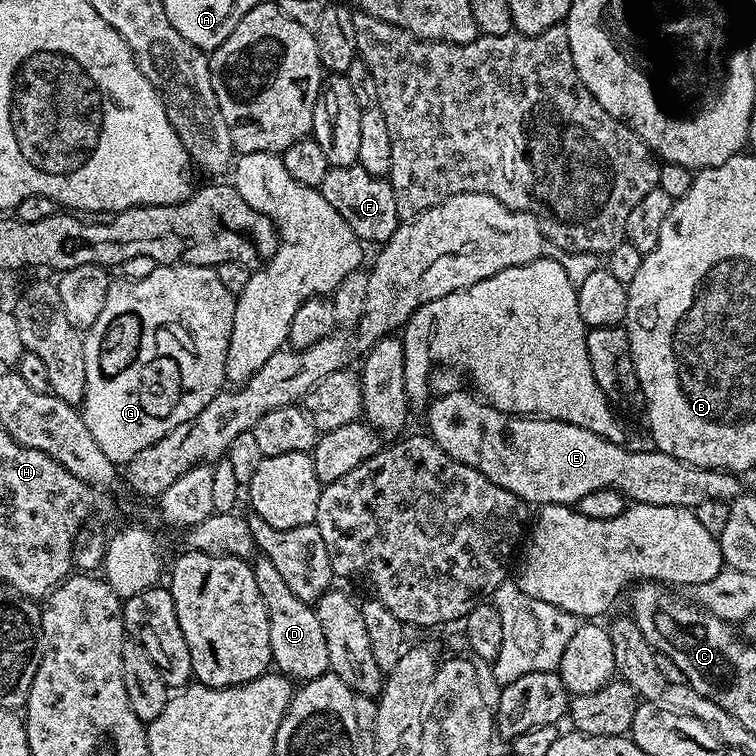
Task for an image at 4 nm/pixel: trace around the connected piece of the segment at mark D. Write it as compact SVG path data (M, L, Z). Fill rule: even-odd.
M255 557L252 573L254 582L258 582L258 594L262 594L262 602L268 611L270 650L275 671L296 682L307 682L325 676L330 671L330 653L326 650L326 638L322 635L322 625L316 617L315 607L296 597L290 586L286 586L286 581L278 575L274 562L266 557Z

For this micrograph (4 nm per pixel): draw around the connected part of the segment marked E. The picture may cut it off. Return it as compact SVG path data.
M452 392L437 400L435 397L426 408L427 435L450 458L486 474L490 482L502 486L502 490L510 490L510 494L529 506L576 506L586 494L607 488L615 488L637 504L693 510L702 506L702 502L731 502L742 495L741 477L735 472L699 468L659 450L626 450L622 444L594 434L594 430L582 430L582 426L567 424L565 420L511 416L472 396Z

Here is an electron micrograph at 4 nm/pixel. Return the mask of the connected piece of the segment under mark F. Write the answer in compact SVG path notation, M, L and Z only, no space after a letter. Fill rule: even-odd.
M361 164L329 167L326 178L322 178L319 187L322 198L342 214L346 226L354 230L354 234L362 242L368 240L375 246L383 246L395 234L402 221L398 214L398 205L394 202L394 190L387 179L370 174Z

